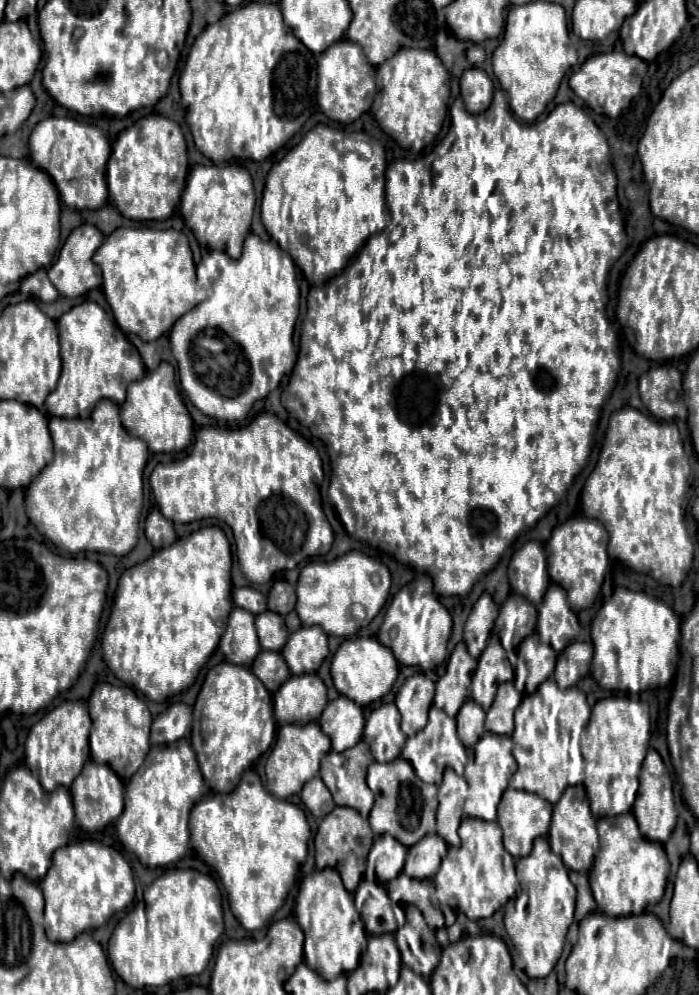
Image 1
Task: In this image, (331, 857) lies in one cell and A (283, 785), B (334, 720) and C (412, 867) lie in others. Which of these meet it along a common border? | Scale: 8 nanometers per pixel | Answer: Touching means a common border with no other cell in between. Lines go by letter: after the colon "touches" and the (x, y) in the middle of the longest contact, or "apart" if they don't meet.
A: apart
B: apart
C: apart

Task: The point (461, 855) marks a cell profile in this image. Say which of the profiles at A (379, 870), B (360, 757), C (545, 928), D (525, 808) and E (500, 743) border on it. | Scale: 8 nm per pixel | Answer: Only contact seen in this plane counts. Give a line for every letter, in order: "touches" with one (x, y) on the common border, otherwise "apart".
A: apart
B: apart
C: touches (518, 882)
D: touches (503, 843)
E: touches (483, 819)

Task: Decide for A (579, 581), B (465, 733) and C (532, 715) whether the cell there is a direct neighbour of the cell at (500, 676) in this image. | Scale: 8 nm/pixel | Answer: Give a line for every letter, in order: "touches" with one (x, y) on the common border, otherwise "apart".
A: apart
B: touches (478, 703)
C: apart

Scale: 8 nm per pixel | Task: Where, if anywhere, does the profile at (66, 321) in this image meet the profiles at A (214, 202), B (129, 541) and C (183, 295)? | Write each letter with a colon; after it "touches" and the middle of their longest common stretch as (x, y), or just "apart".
A: apart
B: touches (90, 412)
C: touches (118, 326)

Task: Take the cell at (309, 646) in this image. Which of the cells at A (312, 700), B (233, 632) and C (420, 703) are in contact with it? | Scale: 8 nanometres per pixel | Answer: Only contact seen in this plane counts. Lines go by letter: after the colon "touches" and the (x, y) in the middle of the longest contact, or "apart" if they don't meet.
A: touches (303, 673)
B: apart
C: apart

